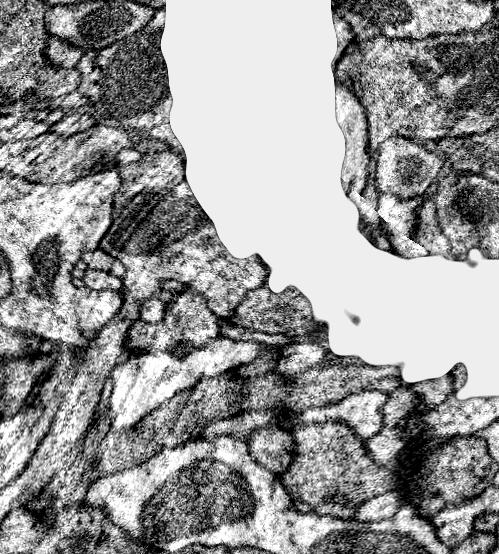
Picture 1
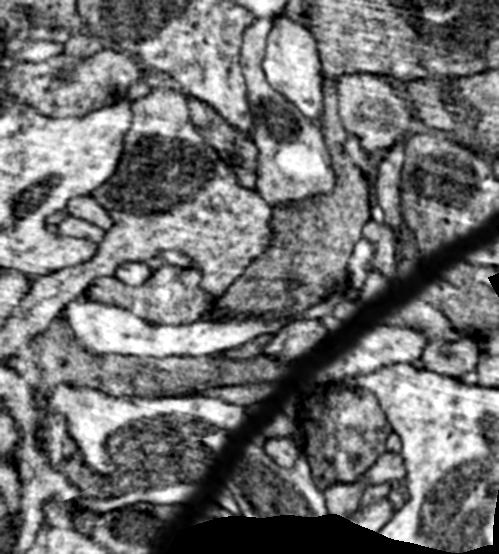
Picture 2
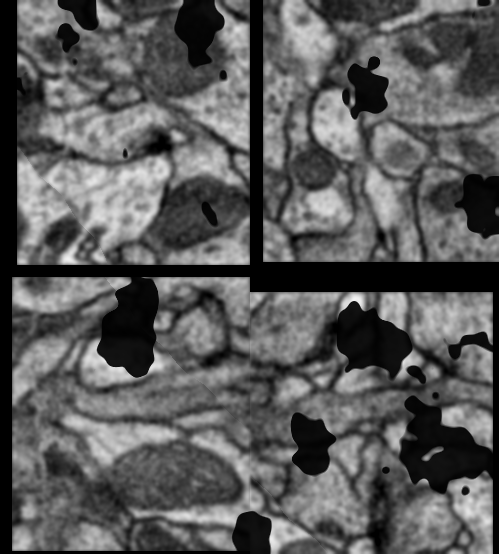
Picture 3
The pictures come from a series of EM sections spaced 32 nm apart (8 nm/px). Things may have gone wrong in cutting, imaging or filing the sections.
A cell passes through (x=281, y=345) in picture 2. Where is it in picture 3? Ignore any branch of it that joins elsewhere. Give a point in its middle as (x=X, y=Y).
(x=286, y=390)

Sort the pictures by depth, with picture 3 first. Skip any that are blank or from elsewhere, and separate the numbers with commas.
3, 1, 2

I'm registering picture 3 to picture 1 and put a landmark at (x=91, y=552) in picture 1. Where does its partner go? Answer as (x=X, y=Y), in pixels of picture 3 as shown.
(x=65, y=480)

